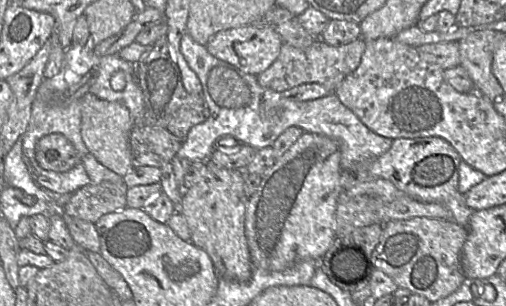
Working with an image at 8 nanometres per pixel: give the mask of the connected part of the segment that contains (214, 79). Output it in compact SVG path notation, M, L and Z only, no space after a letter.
M187 33L181 37L180 50L189 67L196 73L201 82L202 96L209 109L209 116L204 122L189 130L177 152L176 156L179 158L195 162L207 161L216 146L223 144L222 147L224 148L224 143L228 141L227 138L238 140L256 150L272 147L278 136L289 127L299 127L304 132L324 135L337 141L340 146L342 171L352 171L362 161L383 155L392 145L392 139L371 131L333 92L316 99L297 100L284 96L282 92L264 88L259 85L257 76L245 73L237 67L216 58L207 50L206 46L196 42Z

